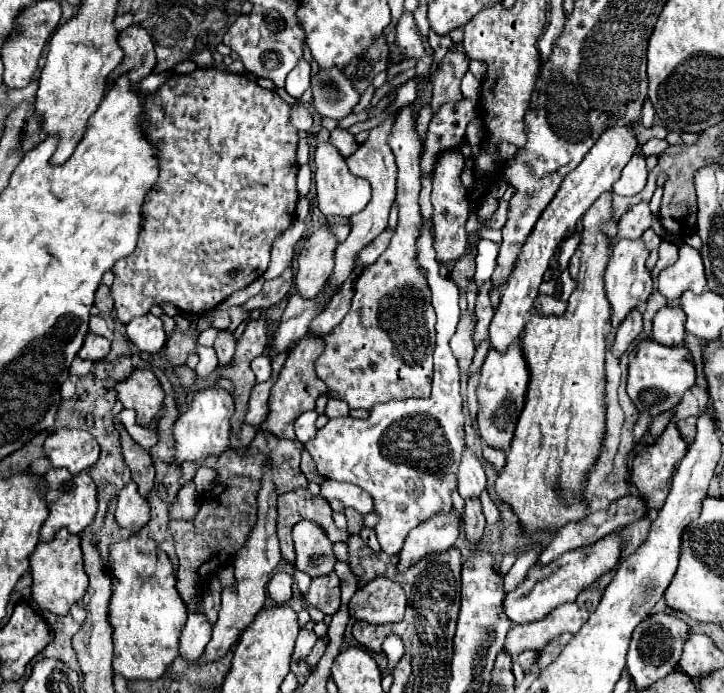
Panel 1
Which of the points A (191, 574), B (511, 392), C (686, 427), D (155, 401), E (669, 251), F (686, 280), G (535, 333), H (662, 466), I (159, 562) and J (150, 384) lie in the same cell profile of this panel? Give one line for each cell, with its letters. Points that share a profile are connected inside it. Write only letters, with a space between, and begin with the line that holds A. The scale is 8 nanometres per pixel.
A
B
C
D J
E
F
G
H
I

